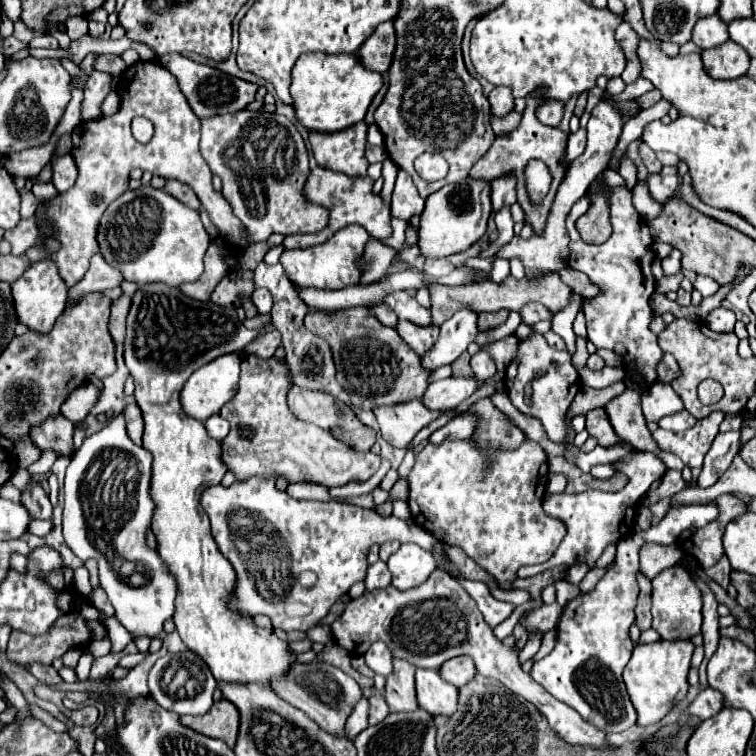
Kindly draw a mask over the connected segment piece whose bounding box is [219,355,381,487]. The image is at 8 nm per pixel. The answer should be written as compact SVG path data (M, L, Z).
M247 355L241 363L237 395L227 401L219 415L231 423L231 433L225 437L223 459L237 479L251 475L285 475L293 481L317 481L325 487L345 485L349 481L367 481L381 465L381 457L359 453L329 435L327 431L299 421L287 407L287 391L291 379L287 369L271 359Z

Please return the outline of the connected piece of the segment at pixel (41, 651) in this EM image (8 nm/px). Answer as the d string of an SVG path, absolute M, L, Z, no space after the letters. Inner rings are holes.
M69 613L61 617L43 637L31 637L21 631L11 631L7 659L21 669L27 669L31 663L51 665L67 649L81 647L89 639L91 633L85 627L85 619L79 613Z

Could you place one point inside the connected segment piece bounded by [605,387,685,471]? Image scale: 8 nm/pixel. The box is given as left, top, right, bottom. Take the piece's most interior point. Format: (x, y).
(624, 412)

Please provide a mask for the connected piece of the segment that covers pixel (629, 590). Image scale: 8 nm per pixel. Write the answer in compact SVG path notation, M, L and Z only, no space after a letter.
M693 503L671 509L657 525L647 531L637 531L627 535L617 545L615 567L609 569L597 587L589 593L581 593L563 607L561 621L557 625L557 645L555 649L533 663L531 677L541 683L555 699L569 703L583 719L589 719L595 727L605 733L619 733L635 725L637 715L629 701L623 683L623 667L627 665L635 643L629 637L629 627L635 623L637 605L637 571L639 571L639 549L643 543L675 543L675 539L691 527L705 527L717 517L715 503Z

